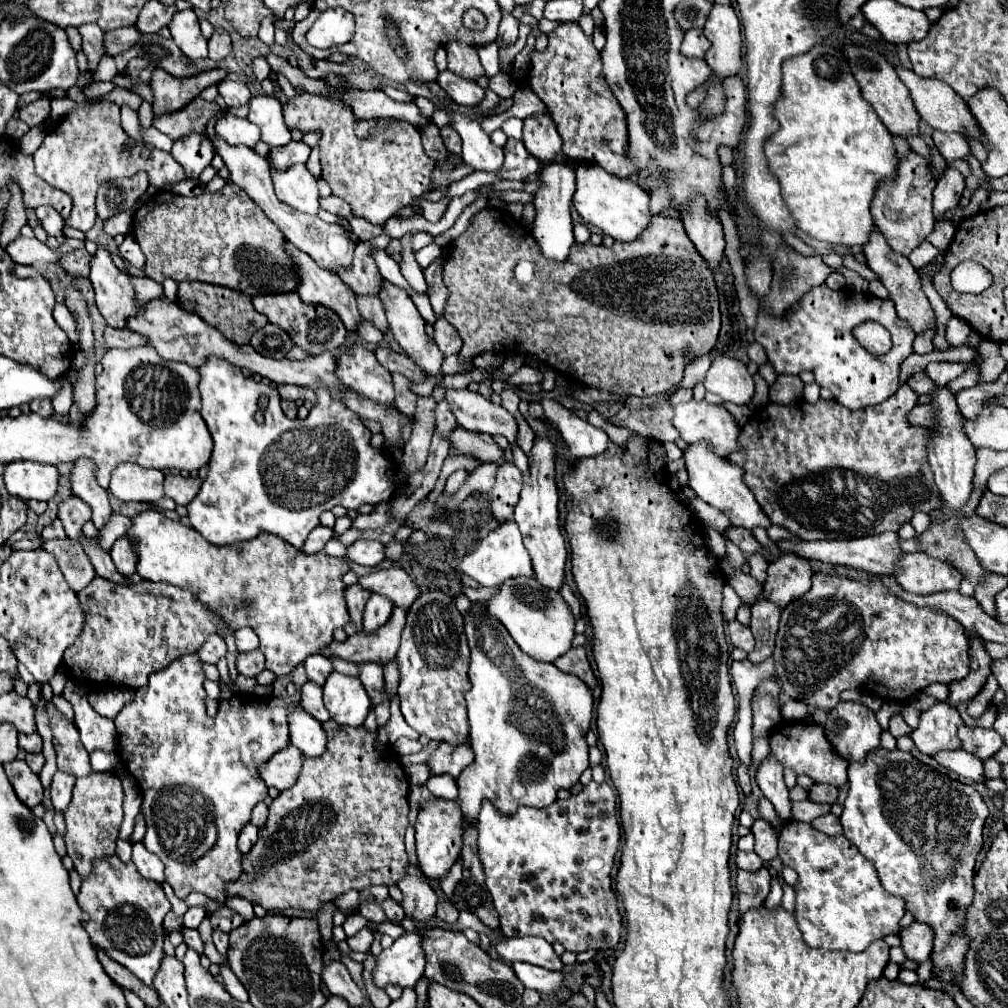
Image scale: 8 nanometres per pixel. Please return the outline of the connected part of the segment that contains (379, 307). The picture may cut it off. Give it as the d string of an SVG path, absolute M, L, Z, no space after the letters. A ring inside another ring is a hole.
M356 295L358 301L358 311L364 319L372 321L382 333L388 331L388 321L386 321L386 309L380 299L380 295Z

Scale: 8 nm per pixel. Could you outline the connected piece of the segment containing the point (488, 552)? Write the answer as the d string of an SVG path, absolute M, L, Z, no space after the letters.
M514 521L502 523L496 531L490 531L470 555L462 557L462 561L458 563L458 569L462 573L470 575L472 579L476 579L480 585L486 585L486 587L496 587L496 585L504 583L506 579L514 579L514 577L522 577L522 575L524 577L534 577L532 557L526 551L526 547L522 543L520 529Z

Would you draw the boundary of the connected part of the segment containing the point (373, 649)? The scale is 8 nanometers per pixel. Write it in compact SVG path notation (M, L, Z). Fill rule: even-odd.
M396 607L392 611L392 617L374 633L358 633L348 637L344 643L336 643L332 641L330 647L326 647L326 651L322 651L322 655L330 657L330 655L338 655L342 659L348 661L372 661L372 663L380 663L380 665L388 665L388 657L392 655L392 659L396 657L396 651L400 647L400 633L406 625L406 609ZM374 655L382 655L382 657L374 657ZM388 655L388 657L384 657Z

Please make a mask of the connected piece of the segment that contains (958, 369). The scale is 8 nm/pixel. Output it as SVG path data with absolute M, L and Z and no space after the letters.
M982 357L974 359L972 363L928 363L926 373L930 375L930 379L934 379L938 385L946 385L948 381L956 379L960 373L964 373L970 365L978 365L982 363Z

